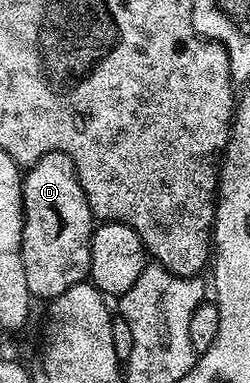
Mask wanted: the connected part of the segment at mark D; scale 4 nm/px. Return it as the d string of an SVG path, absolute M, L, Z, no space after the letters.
M50 152L27 167L22 189L24 227L20 251L22 268L26 268L26 288L33 299L51 300L90 275L90 244L94 229L92 209L86 200L86 192L82 192L70 156L62 152Z

